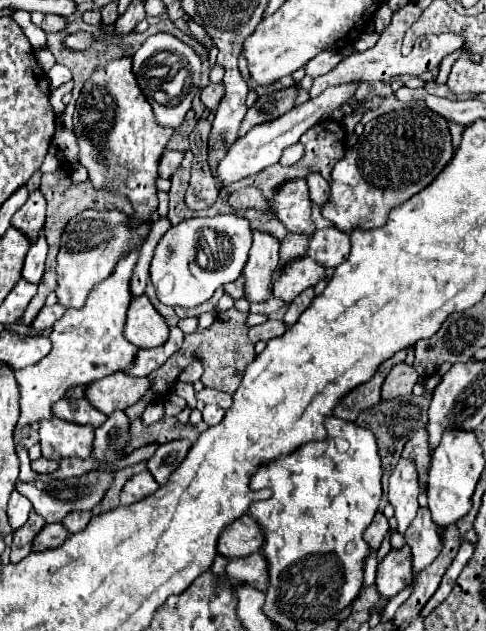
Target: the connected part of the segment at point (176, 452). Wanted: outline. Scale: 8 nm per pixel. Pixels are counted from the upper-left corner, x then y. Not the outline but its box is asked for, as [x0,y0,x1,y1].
[146,439,192,485]

